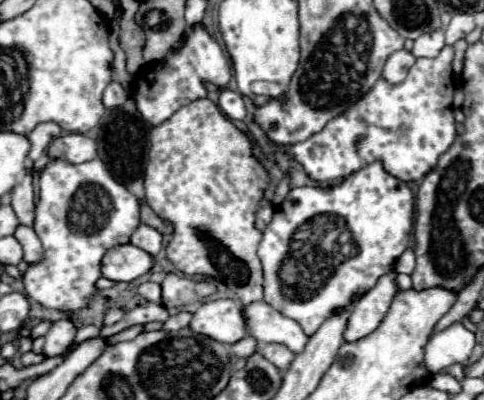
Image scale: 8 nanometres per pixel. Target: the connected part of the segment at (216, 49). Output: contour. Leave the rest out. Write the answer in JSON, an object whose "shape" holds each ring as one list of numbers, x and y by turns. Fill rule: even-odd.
{"shape":[[193,24,193,32,187,36,187,40,177,48,171,50,161,62,147,64,133,76,133,100,137,104,139,114,147,122,149,128,155,128,169,120,177,108,187,104,187,98,205,98,207,88,205,82,227,86,231,80,231,64,225,58,219,42,203,28,203,24],[169,104,173,110,169,110]]}

